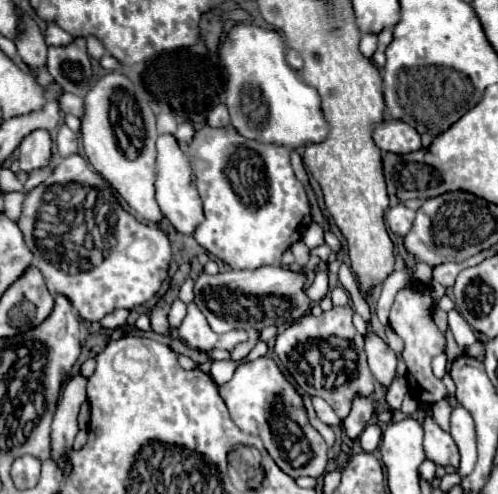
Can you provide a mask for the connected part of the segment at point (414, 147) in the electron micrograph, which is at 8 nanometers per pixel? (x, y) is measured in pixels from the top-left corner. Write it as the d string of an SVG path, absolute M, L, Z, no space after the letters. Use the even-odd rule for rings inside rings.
M402 121L378 123L374 127L374 143L380 147L382 153L396 153L396 155L414 153L422 147L416 129L408 127L408 123Z

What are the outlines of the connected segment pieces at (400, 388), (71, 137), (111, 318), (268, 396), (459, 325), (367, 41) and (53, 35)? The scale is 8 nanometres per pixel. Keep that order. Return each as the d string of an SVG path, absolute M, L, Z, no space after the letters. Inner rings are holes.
M398 377L398 379L392 383L392 387L388 387L388 405L390 405L392 411L398 411L398 409L400 409L406 391L408 391L408 381L406 381L406 377Z
M66 125L60 127L56 143L58 143L58 153L62 157L68 157L68 155L72 155L72 153L78 151L78 135L74 131L70 131Z
M112 311L112 313L108 313L108 315L100 321L100 325L102 325L104 329L116 329L116 327L120 327L120 325L126 323L126 317L128 317L128 311Z
M260 357L252 363L240 365L234 377L220 387L220 395L230 411L232 421L254 437L260 437L276 465L290 477L322 477L328 463L328 445L324 437L308 423L306 409L298 391L278 369L270 357Z
M458 311L448 313L448 325L450 325L450 331L452 331L458 347L462 349L462 353L466 353L468 347L472 347L478 341L474 329L462 319L462 315Z
M364 33L360 41L360 51L370 59L372 53L376 51L376 35L374 33Z
M47 23L47 28L44 33L47 44L62 47L62 45L74 43L74 37L66 33L63 29L60 29L55 23Z

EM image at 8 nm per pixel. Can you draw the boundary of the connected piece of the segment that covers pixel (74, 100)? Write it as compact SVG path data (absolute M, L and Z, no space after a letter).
M60 93L58 103L60 103L60 109L64 113L76 115L80 119L84 117L84 99L82 97L72 95L72 93Z

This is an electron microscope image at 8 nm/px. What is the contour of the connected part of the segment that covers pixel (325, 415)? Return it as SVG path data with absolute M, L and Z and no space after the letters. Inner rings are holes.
M312 397L312 405L314 405L316 415L320 417L320 421L324 421L326 425L340 425L340 423L342 423L342 419L332 411L332 407L330 407L324 399Z

